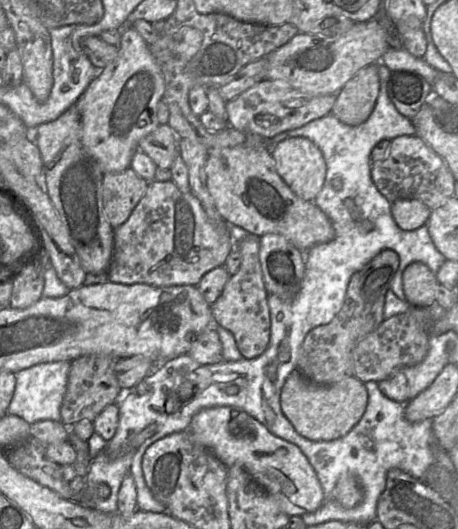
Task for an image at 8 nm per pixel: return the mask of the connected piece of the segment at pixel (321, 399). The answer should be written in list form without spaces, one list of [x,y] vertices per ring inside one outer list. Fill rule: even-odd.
[[[298,369],[289,373],[280,394],[280,406],[285,417],[300,435],[312,441],[331,441],[345,436],[361,419],[367,401],[364,384],[353,375],[331,385],[317,385],[306,379]]]

